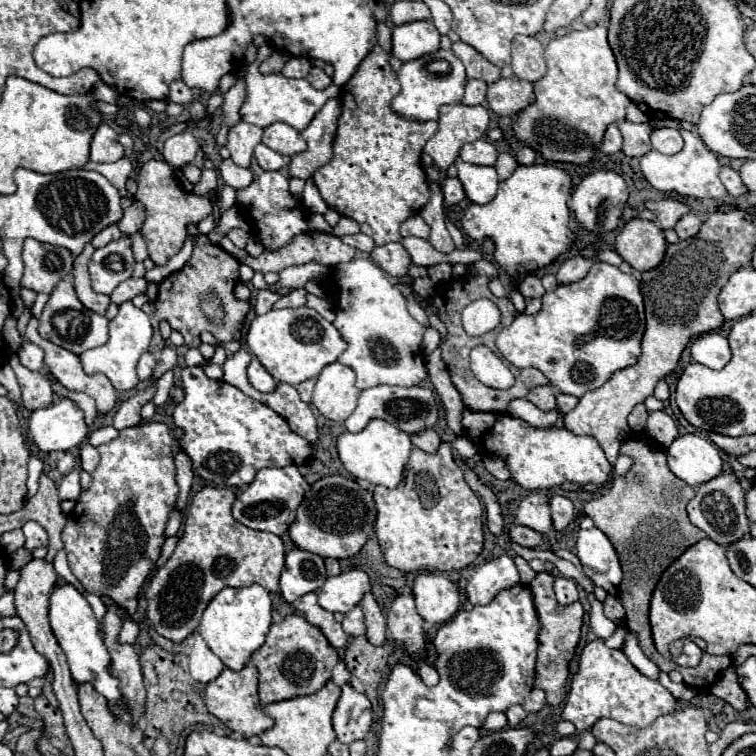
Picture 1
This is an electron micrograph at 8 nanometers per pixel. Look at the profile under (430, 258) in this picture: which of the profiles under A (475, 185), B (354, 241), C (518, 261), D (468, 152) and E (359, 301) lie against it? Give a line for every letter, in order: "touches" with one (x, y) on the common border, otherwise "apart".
A: apart
B: apart
C: apart
D: apart
E: apart

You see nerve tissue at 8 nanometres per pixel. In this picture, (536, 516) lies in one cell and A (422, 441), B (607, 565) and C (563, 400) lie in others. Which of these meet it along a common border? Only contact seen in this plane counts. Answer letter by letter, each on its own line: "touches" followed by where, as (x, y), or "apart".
A: apart
B: apart
C: apart

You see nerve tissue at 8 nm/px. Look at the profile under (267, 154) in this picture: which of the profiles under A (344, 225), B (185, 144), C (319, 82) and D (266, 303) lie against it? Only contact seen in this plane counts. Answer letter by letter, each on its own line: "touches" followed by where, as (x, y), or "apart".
A: apart
B: apart
C: apart
D: apart

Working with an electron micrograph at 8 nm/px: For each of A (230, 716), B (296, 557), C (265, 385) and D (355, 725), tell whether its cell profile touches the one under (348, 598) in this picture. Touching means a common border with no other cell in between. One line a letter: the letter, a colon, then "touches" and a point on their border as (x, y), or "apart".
A: apart
B: touches (321, 585)
C: apart
D: apart

